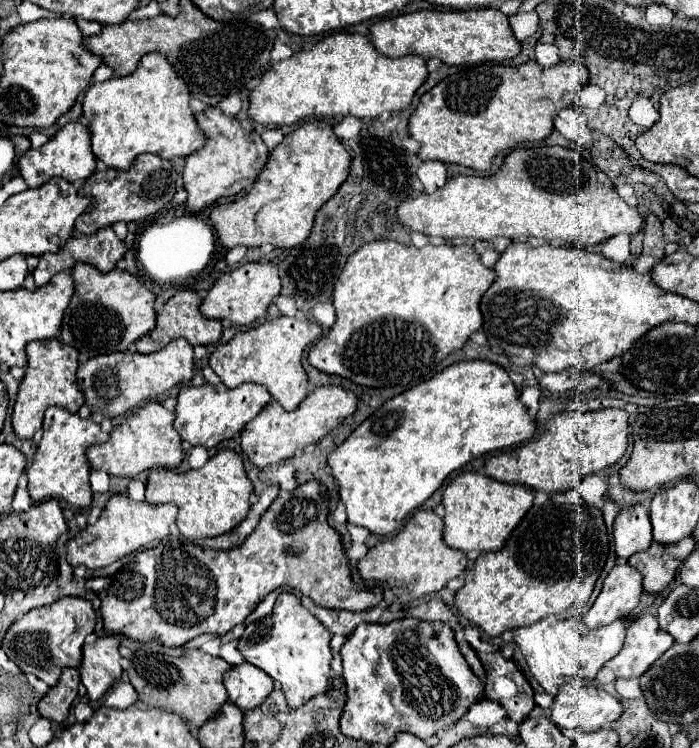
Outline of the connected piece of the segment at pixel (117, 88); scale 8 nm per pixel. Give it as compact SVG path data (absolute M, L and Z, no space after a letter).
M151 52L145 54L137 66L137 70L123 78L111 78L105 82L91 84L83 98L83 118L89 122L91 132L91 150L97 160L101 160L107 168L127 170L139 154L157 154L165 160L185 158L197 152L205 144L205 136L199 130L193 112L189 108L189 88L177 76L173 66L165 60L165 56Z

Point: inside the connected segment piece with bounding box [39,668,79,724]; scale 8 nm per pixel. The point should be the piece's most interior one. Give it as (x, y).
(55, 705)

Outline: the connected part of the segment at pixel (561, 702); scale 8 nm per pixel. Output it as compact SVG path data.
M573 678L573 680L567 680L559 686L559 692L557 692L553 706L551 706L551 720L561 730L593 732L597 728L609 726L613 720L617 720L621 716L621 712L623 712L623 708L619 704L619 700L613 698L611 694L607 694L603 688L597 688L591 684L583 686L579 678Z

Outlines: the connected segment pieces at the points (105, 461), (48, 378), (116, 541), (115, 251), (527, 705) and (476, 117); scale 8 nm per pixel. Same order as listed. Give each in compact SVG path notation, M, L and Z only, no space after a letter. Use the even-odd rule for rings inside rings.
M147 402L141 408L133 410L125 422L113 428L109 442L93 444L87 450L87 458L93 470L103 470L109 476L135 478L139 472L151 468L175 468L183 460L181 438L173 428L173 412L163 408L161 402Z
M51 338L51 340L29 342L29 346L25 346L25 352L27 352L27 372L19 384L19 392L11 416L13 432L21 440L33 438L33 434L41 428L43 412L49 406L57 404L69 412L77 412L83 406L83 394L79 392L75 382L75 370L79 364L75 348L65 346L59 340Z
M113 494L103 508L103 514L93 526L81 530L75 538L71 538L67 548L67 562L71 566L85 564L87 568L103 568L139 548L151 544L153 540L163 540L169 536L169 526L175 522L177 506L173 504L149 504L149 502L135 502L123 494Z
M101 228L91 236L71 238L61 252L43 254L39 266L33 270L35 286L45 286L57 272L69 272L75 262L87 262L101 272L115 268L113 264L125 254L123 242L113 234L111 228ZM109 230L109 232L105 232Z
M501 652L479 654L479 658L487 670L485 680L487 698L497 700L507 710L507 718L521 724L535 708L533 690L527 678L517 668L517 664L513 660L505 660Z
M567 60L551 68L541 68L535 62L527 62L523 66L501 66L501 64L477 64L467 66L445 80L441 80L437 86L433 86L429 92L425 92L419 100L417 110L409 118L409 134L421 144L419 158L421 160L439 160L439 162L453 162L461 164L479 172L487 172L491 166L491 158L511 148L519 142L531 142L531 140L543 140L553 130L553 116L571 106L579 94L579 90L589 82L589 72L583 64Z

